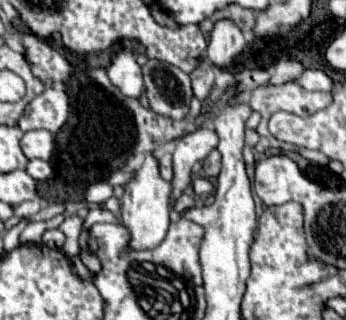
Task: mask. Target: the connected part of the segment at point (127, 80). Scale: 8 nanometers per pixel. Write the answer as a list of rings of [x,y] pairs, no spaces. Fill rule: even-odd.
[[[120,51],[114,55],[112,65],[108,67],[108,77],[110,77],[112,85],[116,85],[126,97],[138,99],[144,89],[142,69],[134,61],[132,51]]]

